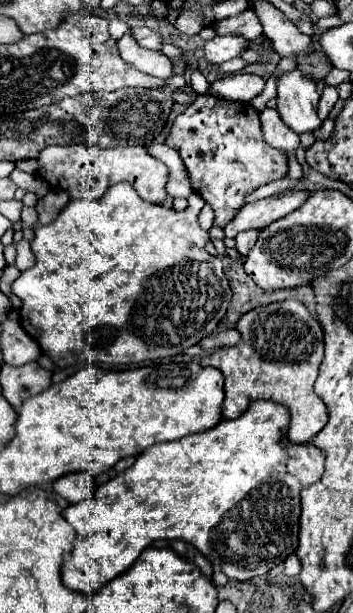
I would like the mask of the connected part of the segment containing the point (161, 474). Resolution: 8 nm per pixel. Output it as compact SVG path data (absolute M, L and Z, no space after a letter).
M254 401L254 403L250 403L250 407L238 419L230 419L230 421L222 419L214 429L210 429L206 433L188 435L188 437L182 437L178 441L160 443L160 445L154 445L154 447L146 449L142 455L138 455L138 459L134 461L134 465L130 469L120 473L116 479L100 485L90 499L86 499L82 503L76 503L76 505L68 505L64 509L66 521L76 529L76 539L74 539L72 553L62 563L62 581L64 581L64 585L92 597L108 581L112 581L114 577L118 577L126 569L130 569L130 565L138 559L138 555L152 541L158 541L158 539L184 539L188 543L192 543L196 549L200 549L204 553L204 557L210 563L218 563L228 579L238 579L240 583L248 583L250 579L254 579L258 575L266 575L274 565L284 563L284 559L288 555L292 555L296 551L296 547L298 547L298 523L300 523L300 509L302 509L300 507L300 491L304 487L316 483L324 473L324 453L322 453L322 449L318 449L314 443L298 443L298 445L292 443L286 437L288 425L290 425L288 407L284 407L284 405L276 403L276 401Z

